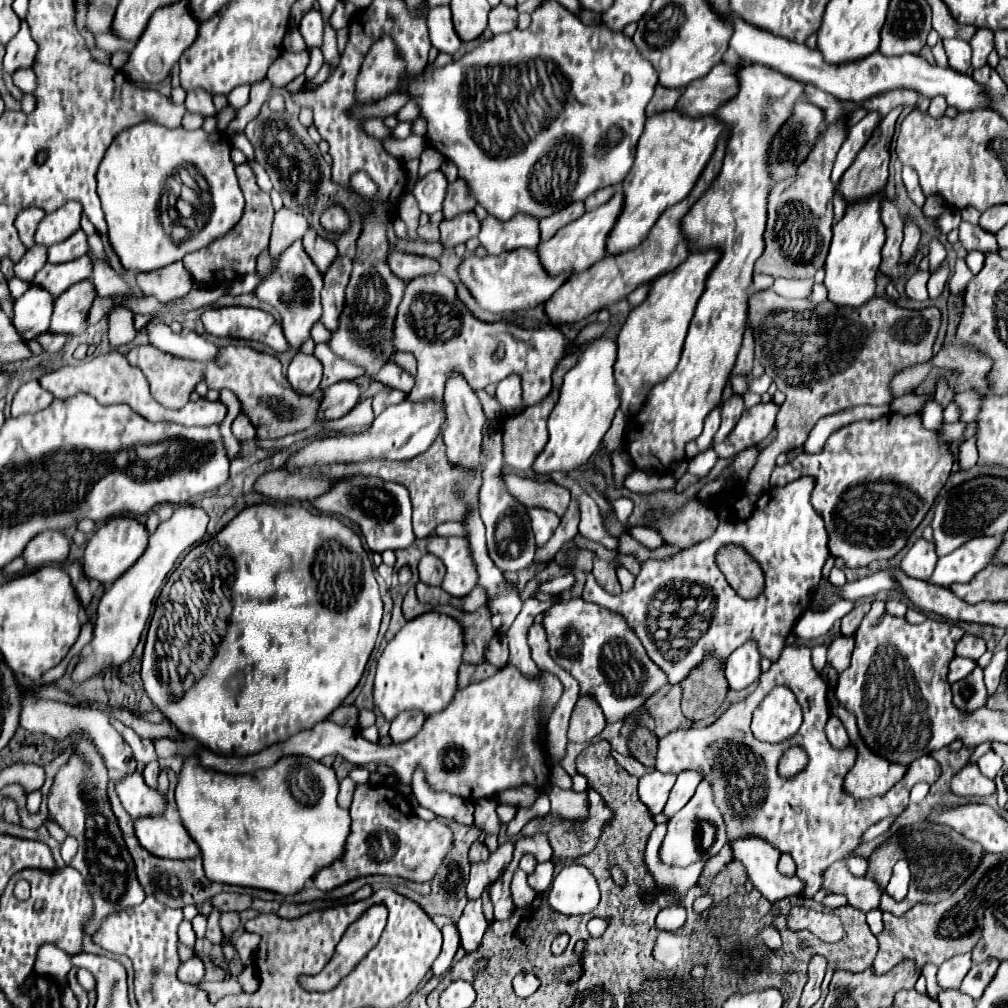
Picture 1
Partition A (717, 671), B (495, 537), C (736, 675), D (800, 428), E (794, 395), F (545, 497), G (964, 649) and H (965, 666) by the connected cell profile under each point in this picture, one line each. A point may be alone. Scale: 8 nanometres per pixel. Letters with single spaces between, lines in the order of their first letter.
A
B
C
D E
F
G
H

